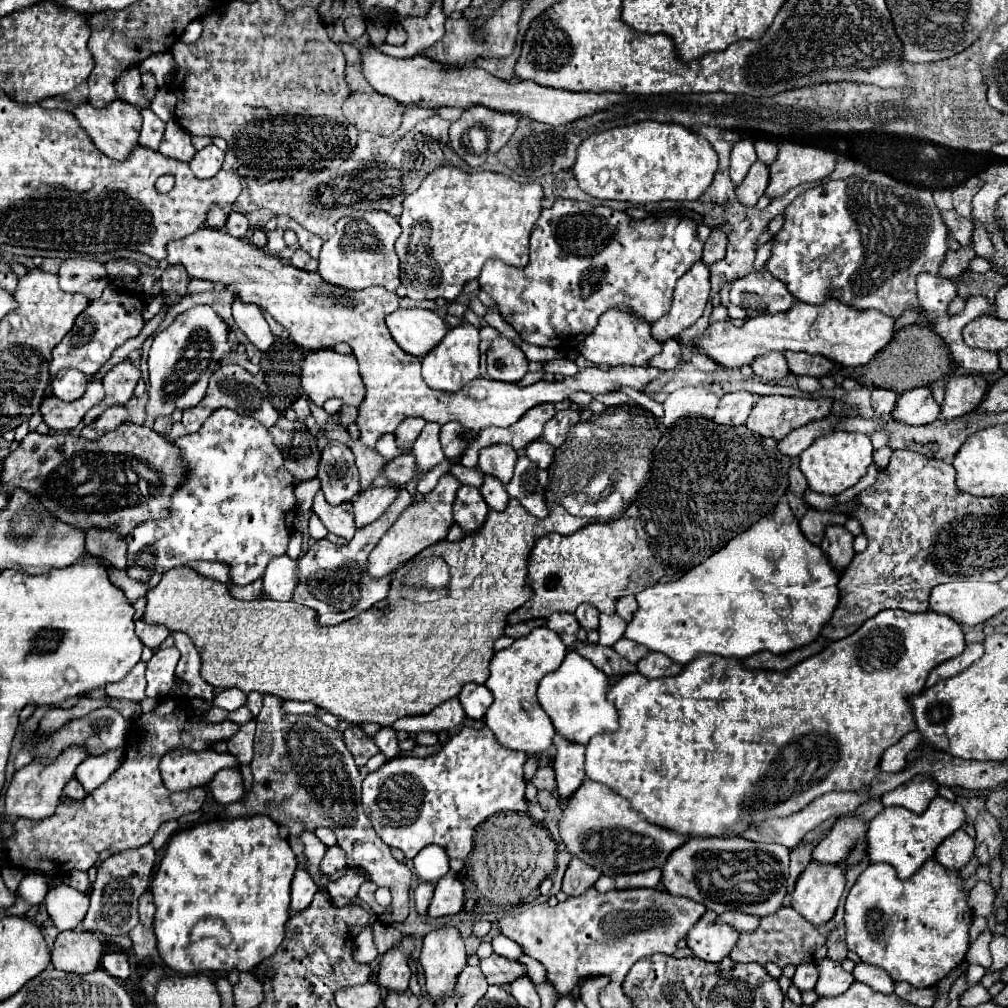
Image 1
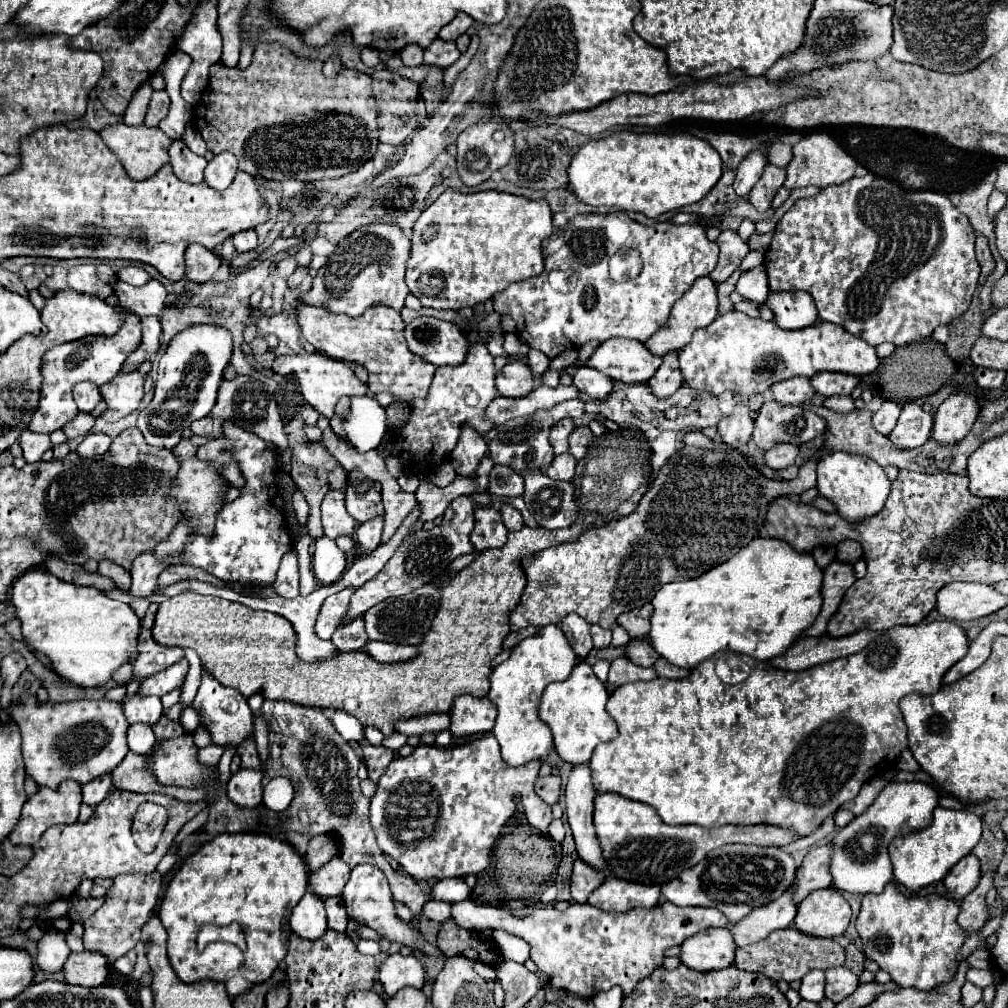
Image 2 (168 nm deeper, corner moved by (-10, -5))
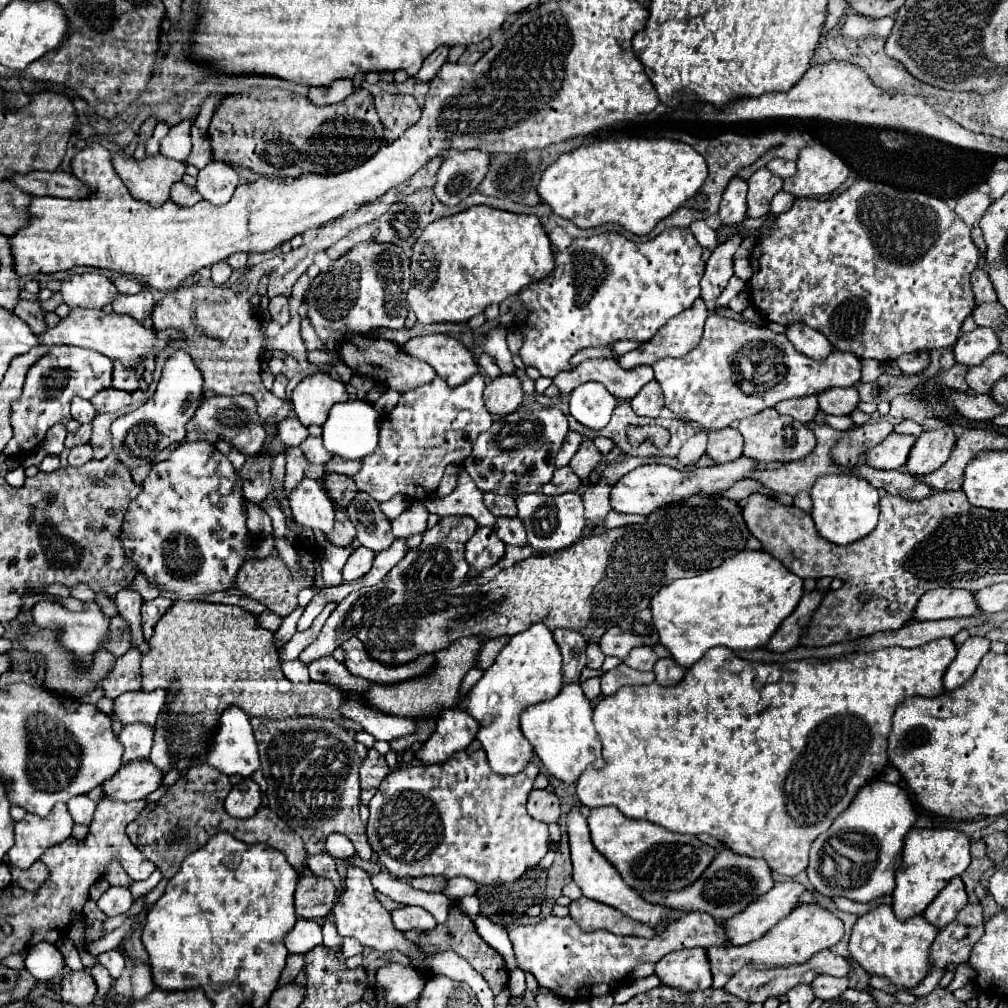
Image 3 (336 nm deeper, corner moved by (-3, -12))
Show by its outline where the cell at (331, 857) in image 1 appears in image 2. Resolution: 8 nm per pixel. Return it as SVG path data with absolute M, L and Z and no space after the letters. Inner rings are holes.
M335 857L329 863L325 863L319 871L309 875L309 889L315 891L321 899L341 895L349 873L349 865L341 857Z

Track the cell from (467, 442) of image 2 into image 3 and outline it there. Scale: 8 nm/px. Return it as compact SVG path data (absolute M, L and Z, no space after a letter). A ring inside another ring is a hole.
M460 468L456 490L444 498L436 498L436 496L428 498L426 510L440 518L470 516L480 526L488 526L488 528L492 528L496 522L496 518L492 518L492 514L482 502L482 492L476 488L476 484L472 482L472 478L466 474L464 468Z

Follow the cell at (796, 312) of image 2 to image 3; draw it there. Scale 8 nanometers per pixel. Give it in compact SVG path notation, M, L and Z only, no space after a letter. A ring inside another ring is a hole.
M792 324L792 326L788 326L786 336L788 336L788 340L792 342L792 346L800 354L806 354L812 360L824 360L834 350L832 344L824 338L824 334L812 330L812 328L804 326L804 324Z

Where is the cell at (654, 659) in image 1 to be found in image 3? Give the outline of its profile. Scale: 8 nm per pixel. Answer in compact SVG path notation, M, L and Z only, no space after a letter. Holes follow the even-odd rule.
M662 658L654 666L654 674L656 674L656 682L658 684L674 686L674 684L678 684L684 678L686 668L676 666L676 662L672 662L672 658Z

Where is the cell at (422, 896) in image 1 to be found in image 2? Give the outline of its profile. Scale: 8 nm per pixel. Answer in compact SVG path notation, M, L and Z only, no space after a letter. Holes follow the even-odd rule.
M455 877L455 879L441 879L441 881L437 881L437 883L433 885L431 899L455 903L455 901L467 899L469 893L471 893L471 889L469 889L469 885L465 883L465 879L461 879L461 877Z

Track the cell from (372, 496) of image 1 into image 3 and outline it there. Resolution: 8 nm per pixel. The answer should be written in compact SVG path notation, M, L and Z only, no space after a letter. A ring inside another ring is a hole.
M360 546L358 550L354 550L354 554L348 558L344 570L342 570L342 582L354 582L360 580L368 574L368 570L372 568L372 560L374 560L374 552Z

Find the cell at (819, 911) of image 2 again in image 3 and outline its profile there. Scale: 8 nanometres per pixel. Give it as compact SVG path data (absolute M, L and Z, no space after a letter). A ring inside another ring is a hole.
M802 904L796 906L784 920L780 920L772 930L766 932L760 940L754 940L752 944L744 946L712 946L706 950L710 968L712 968L712 988L722 988L732 974L736 974L744 966L754 966L758 970L774 968L774 966L790 966L790 964L802 964L810 956L814 956L820 950L826 950L834 946L844 936L842 922L828 910L816 906L816 904Z

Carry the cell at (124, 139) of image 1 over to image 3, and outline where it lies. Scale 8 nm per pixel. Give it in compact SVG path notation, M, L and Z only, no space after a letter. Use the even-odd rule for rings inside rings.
M116 152L112 156L112 162L116 174L122 178L130 194L136 196L136 200L144 200L152 206L162 206L170 200L172 184L180 182L186 170L184 162L164 158L162 154L136 162L124 152Z

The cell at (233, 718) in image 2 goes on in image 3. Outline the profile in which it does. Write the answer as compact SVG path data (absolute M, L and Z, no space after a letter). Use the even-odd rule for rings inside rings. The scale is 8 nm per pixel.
M230 706L222 716L220 716L220 726L214 732L214 738L210 742L210 750L206 754L200 754L196 758L184 758L178 760L175 768L178 771L190 768L192 764L210 764L216 766L218 770L222 770L224 774L240 774L244 778L252 776L254 772L258 772L260 768L260 758L258 758L258 748L256 748L256 740L252 734L252 726L250 726L250 718L236 706Z

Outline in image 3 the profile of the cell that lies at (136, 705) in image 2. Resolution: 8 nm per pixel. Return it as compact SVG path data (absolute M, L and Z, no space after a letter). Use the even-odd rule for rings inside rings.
M130 724L124 726L120 732L120 742L124 746L122 764L130 764L136 760L146 760L152 750L152 730L144 724Z

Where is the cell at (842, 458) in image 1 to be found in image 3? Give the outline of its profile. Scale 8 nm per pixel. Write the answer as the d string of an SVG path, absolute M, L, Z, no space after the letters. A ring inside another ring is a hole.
M830 474L814 482L810 490L814 508L810 512L816 530L822 538L832 544L848 546L864 536L868 536L878 524L878 490L858 476Z

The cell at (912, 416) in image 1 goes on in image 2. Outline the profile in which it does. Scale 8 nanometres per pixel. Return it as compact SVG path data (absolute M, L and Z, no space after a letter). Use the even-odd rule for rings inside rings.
M909 401L903 405L903 413L897 421L897 427L889 433L893 445L901 449L913 449L923 445L931 437L933 413L925 411L921 405Z

